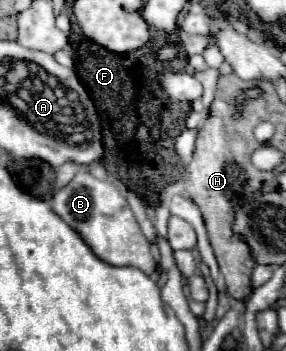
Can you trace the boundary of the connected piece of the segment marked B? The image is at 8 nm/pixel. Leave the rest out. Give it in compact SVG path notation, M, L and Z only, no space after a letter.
M78 172L64 188L56 190L52 200L52 210L74 230L82 234L86 244L94 250L98 258L112 266L134 266L144 274L152 274L156 262L150 254L150 244L140 232L140 226L120 194L118 186L110 180L98 180L90 172Z

